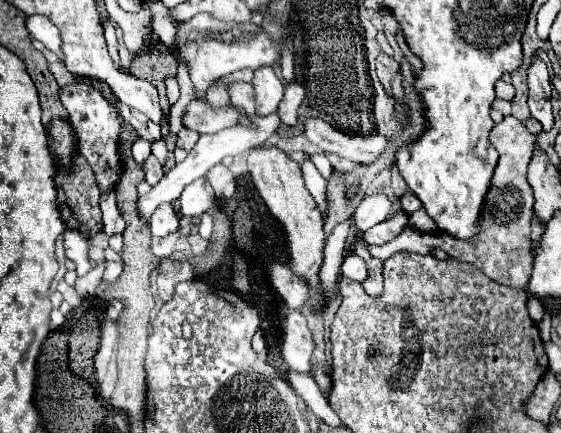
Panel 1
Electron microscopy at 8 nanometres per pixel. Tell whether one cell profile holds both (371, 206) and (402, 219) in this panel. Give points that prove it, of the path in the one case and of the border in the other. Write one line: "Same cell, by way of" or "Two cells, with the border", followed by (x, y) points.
Two cells, with the border (360, 234), (369, 231), (369, 229), (377, 226), (380, 222), (385, 222), (391, 216)

